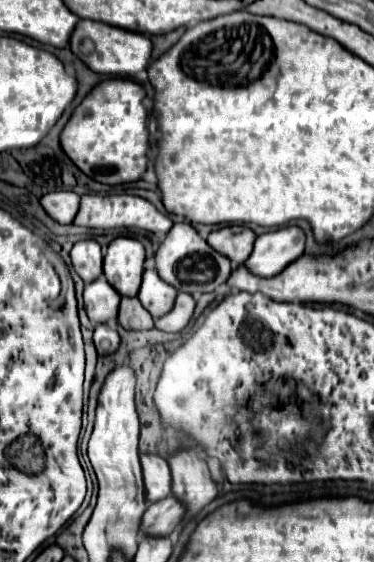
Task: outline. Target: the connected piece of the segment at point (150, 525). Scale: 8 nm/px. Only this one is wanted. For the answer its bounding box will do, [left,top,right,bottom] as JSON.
[139,497,181,537]

